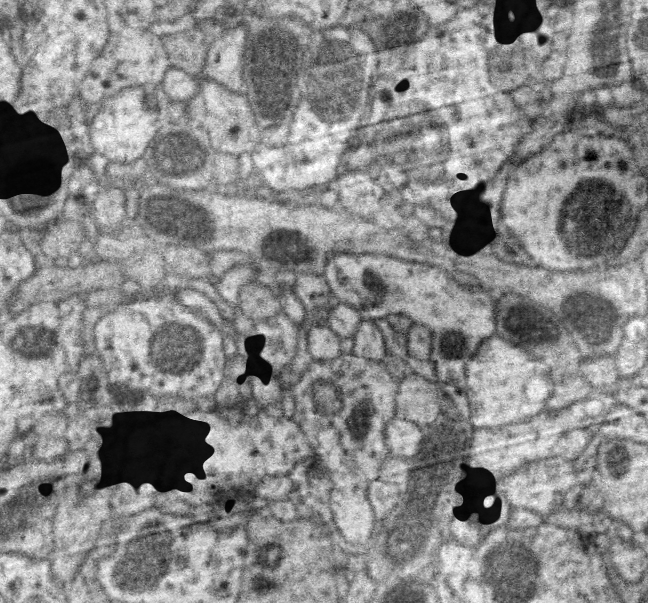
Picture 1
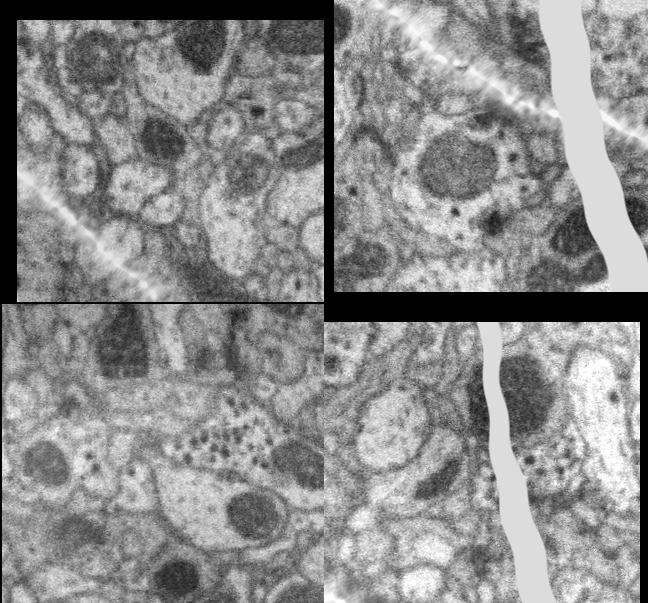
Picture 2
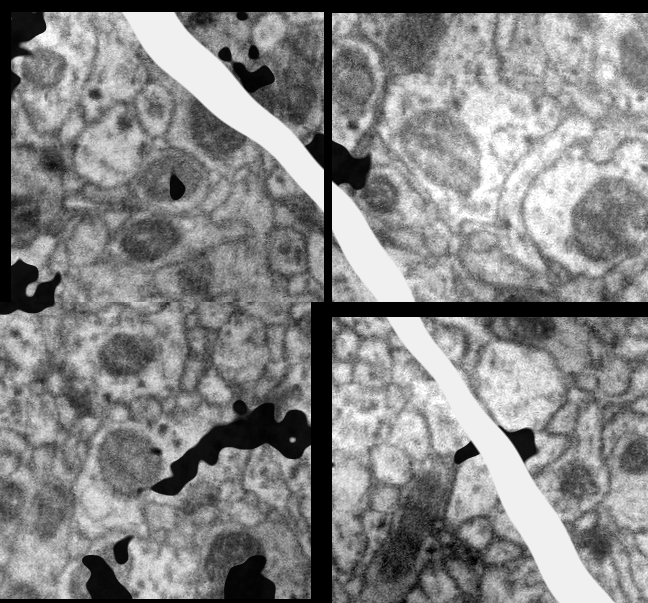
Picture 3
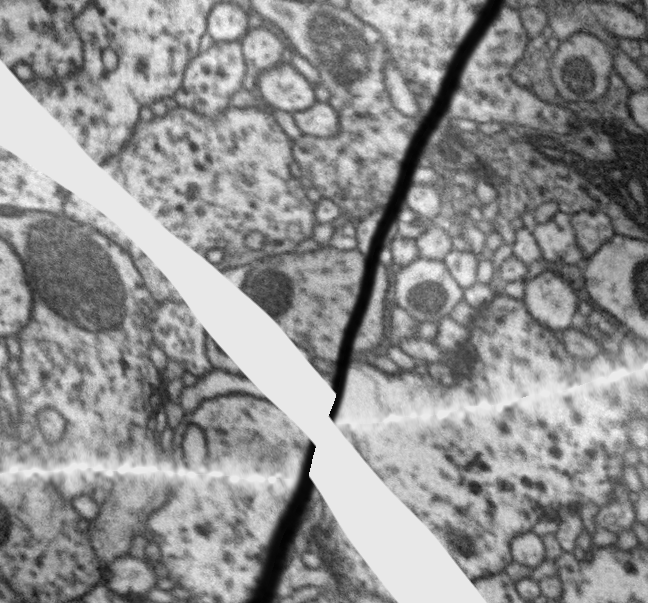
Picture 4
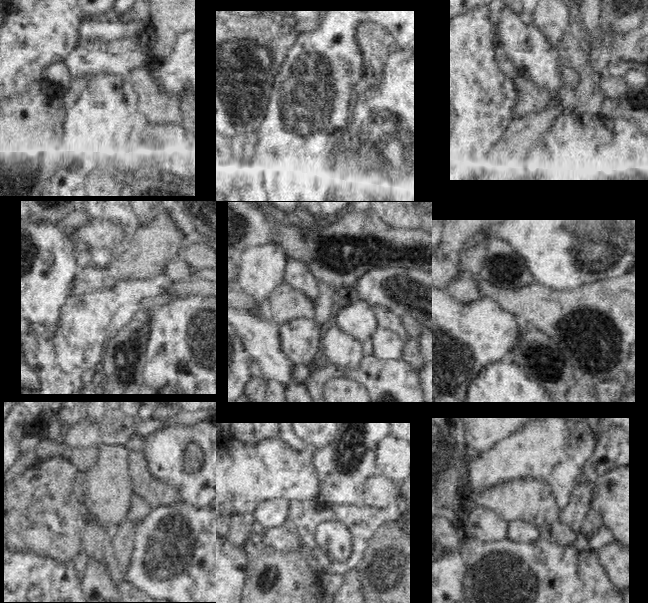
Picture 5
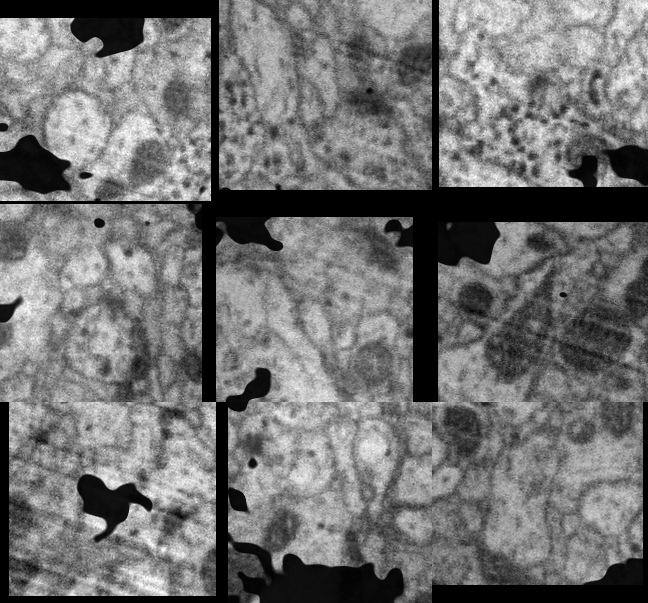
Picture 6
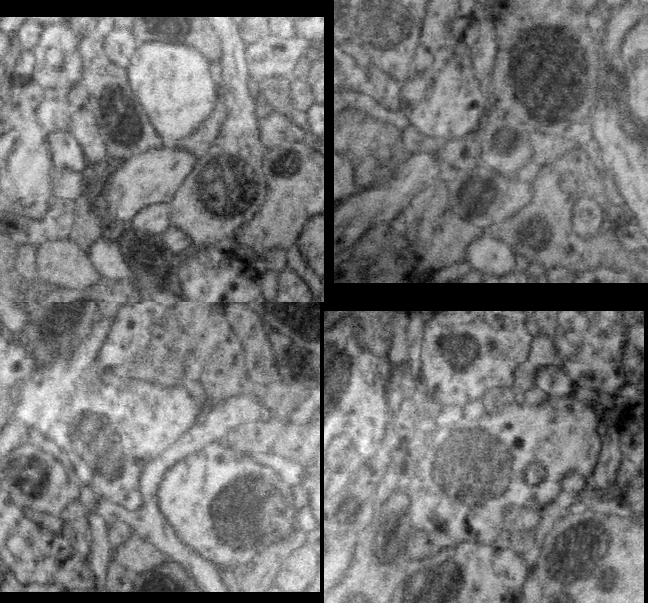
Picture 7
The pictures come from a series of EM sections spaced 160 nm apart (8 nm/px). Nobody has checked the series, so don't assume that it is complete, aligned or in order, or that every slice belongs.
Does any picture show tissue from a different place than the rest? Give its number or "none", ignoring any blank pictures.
4

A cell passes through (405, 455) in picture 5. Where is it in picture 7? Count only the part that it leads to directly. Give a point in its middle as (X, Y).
(66, 153)

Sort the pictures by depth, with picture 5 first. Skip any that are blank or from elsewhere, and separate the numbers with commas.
5, 1, 3, 7, 2, 6

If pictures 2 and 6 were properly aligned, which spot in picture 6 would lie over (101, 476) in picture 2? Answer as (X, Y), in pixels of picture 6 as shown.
(406, 172)

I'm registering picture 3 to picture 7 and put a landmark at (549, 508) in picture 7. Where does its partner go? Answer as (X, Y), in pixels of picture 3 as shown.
(197, 509)

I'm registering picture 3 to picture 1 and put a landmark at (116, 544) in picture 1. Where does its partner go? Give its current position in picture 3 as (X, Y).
(90, 549)

